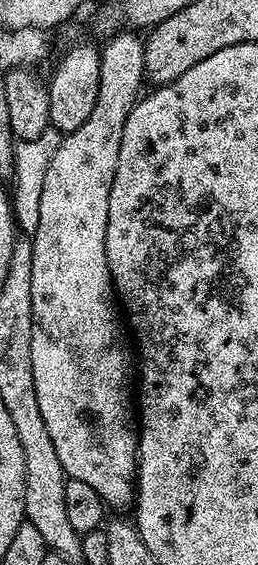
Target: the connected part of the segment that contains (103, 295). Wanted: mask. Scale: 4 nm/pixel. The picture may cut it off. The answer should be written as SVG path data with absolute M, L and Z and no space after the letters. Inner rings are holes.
M118 32L109 37L106 47L100 53L100 92L96 96L96 108L88 115L88 120L76 128L76 132L65 135L62 143L52 156L52 164L48 164L48 172L44 175L44 193L40 196L40 224L32 235L32 380L36 380L36 400L40 403L40 412L44 415L44 424L48 424L48 436L52 436L52 444L56 444L56 456L60 456L60 464L64 464L67 479L84 480L95 492L100 492L102 501L107 507L122 512L122 509L133 507L136 497L136 475L138 473L138 430L136 418L132 413L132 383L136 378L136 358L126 351L128 334L120 317L120 306L116 301L114 279L110 276L108 256L106 255L106 229L108 228L108 196L112 192L112 180L116 176L116 164L120 156L120 140L124 132L124 124L132 112L134 103L143 93L142 82L146 78L146 43L134 32Z

